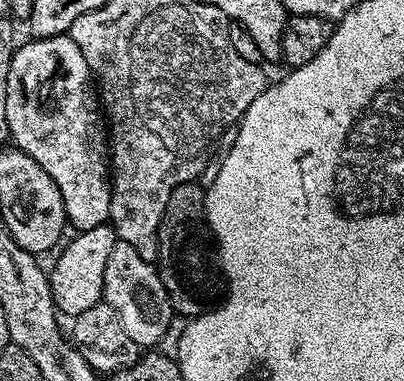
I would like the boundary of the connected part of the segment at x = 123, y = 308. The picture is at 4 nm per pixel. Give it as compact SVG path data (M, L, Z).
M119 240L114 248L110 248L110 260L106 260L103 301L118 312L118 320L122 320L126 336L130 336L130 340L141 348L159 347L174 315L172 295L162 284L161 271L156 268L153 263L142 260L142 256L138 256L130 244Z

